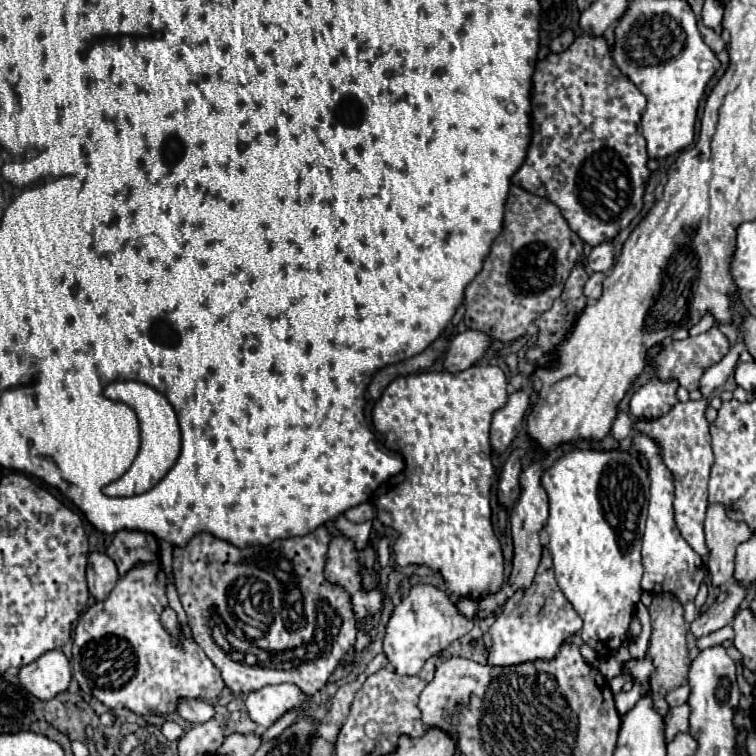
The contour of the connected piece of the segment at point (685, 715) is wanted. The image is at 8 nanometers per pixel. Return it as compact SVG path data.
M688 704L670 708L668 714L664 716L664 742L670 744L676 738L676 734L690 732L688 720L690 720L690 706Z

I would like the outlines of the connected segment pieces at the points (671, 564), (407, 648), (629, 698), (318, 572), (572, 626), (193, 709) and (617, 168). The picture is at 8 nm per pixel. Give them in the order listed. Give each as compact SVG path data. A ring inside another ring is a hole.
M636 432L632 438L632 448L642 454L648 462L648 478L650 478L650 508L648 508L648 522L642 542L642 590L650 594L670 592L682 604L692 602L698 594L698 588L708 578L708 568L704 560L690 548L690 544L682 538L676 520L674 520L674 478L672 472L666 468L662 458L660 444L644 432Z
M432 584L412 586L408 598L404 598L394 610L384 630L384 654L398 674L418 674L426 660L444 652L454 640L462 638L474 628L474 620L458 612L456 604L448 598L446 592L438 590Z
M634 684L634 688L630 690L630 692L618 692L616 696L614 696L614 700L616 700L616 710L620 712L620 714L626 714L642 696L646 696L646 694L650 694L650 688L648 686L644 686L644 684Z
M326 526L316 528L310 534L276 540L268 546L236 548L208 532L196 534L184 548L174 548L174 578L180 602L188 616L194 642L206 652L206 656L220 670L224 684L234 694L250 693L266 685L291 682L306 696L300 708L292 708L282 714L266 732L260 736L264 742L280 736L288 726L296 722L310 706L312 696L326 686L328 678L338 668L346 652L356 642L356 618L350 594L326 578L324 568L328 562L328 546L332 532ZM230 600L238 600L238 608L228 608Z
M544 548L542 562L534 580L532 590L528 592L548 592L548 594L520 594L516 592L502 608L502 614L494 620L484 644L488 646L488 662L492 666L518 666L534 660L552 660L556 658L560 646L582 628L582 618L576 614L572 604L564 598L558 588L554 566L548 548Z
M178 698L178 710L176 712L190 724L208 722L214 716L214 708L208 702L194 700L194 698Z
M578 36L572 46L560 54L548 54L542 62L536 64L536 72L534 72L534 84L532 84L532 142L528 146L528 154L524 164L520 166L520 170L512 176L512 184L520 186L536 196L548 198L550 202L554 202L562 216L566 218L568 226L590 246L598 246L602 242L612 242L620 230L628 228L628 224L632 222L632 218L642 210L642 196L646 190L646 180L650 176L646 162L648 162L648 154L646 154L646 140L640 134L640 116L646 108L646 98L642 96L642 92L628 82L628 78L624 78L624 74L620 74L620 70L616 70L616 66L612 66L612 50L606 46L604 38L592 38L592 36Z

